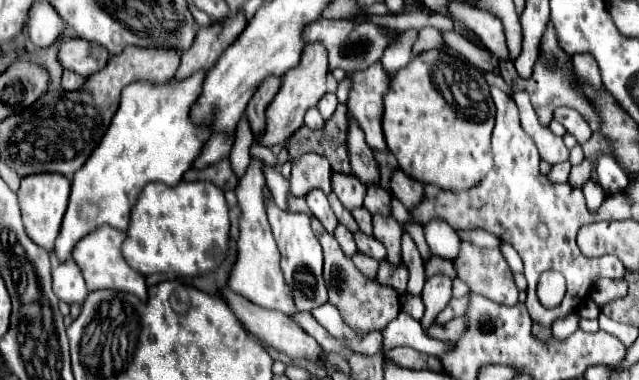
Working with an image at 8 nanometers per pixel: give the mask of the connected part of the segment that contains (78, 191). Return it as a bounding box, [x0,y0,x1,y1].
[53,71,211,261]

